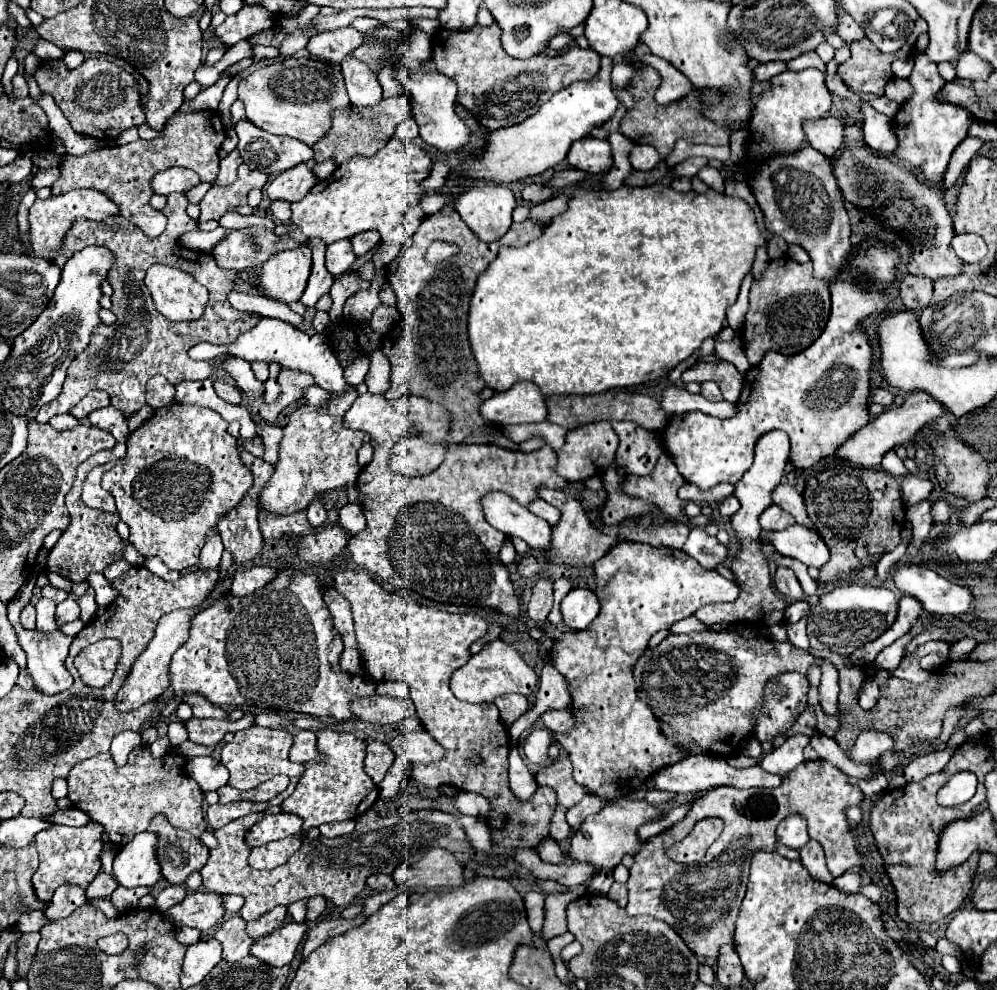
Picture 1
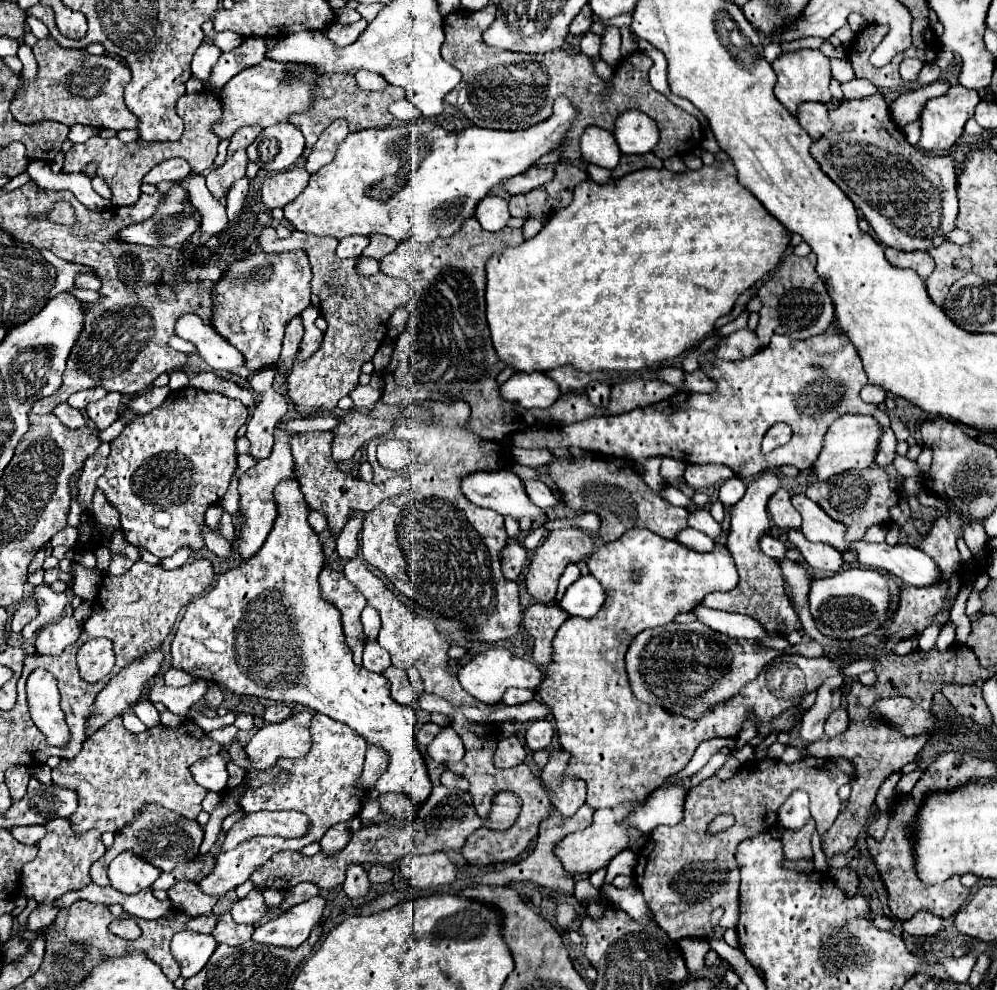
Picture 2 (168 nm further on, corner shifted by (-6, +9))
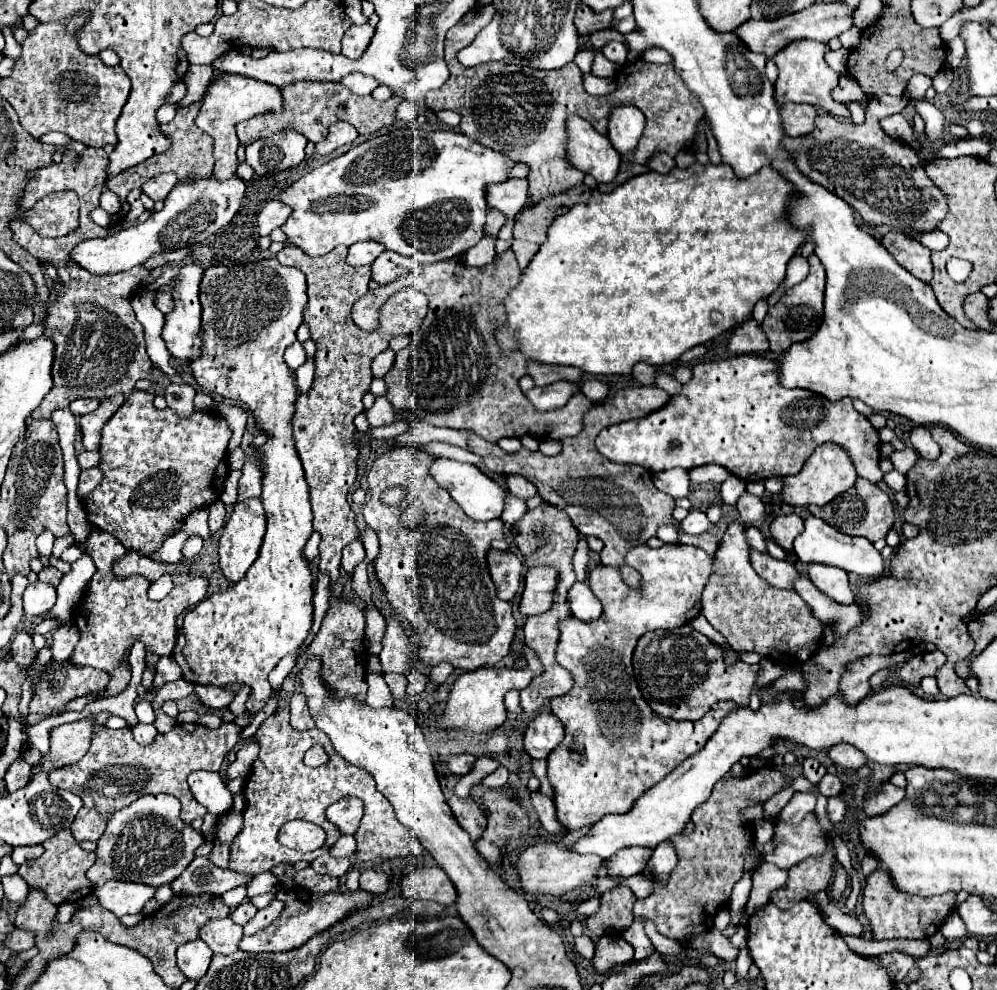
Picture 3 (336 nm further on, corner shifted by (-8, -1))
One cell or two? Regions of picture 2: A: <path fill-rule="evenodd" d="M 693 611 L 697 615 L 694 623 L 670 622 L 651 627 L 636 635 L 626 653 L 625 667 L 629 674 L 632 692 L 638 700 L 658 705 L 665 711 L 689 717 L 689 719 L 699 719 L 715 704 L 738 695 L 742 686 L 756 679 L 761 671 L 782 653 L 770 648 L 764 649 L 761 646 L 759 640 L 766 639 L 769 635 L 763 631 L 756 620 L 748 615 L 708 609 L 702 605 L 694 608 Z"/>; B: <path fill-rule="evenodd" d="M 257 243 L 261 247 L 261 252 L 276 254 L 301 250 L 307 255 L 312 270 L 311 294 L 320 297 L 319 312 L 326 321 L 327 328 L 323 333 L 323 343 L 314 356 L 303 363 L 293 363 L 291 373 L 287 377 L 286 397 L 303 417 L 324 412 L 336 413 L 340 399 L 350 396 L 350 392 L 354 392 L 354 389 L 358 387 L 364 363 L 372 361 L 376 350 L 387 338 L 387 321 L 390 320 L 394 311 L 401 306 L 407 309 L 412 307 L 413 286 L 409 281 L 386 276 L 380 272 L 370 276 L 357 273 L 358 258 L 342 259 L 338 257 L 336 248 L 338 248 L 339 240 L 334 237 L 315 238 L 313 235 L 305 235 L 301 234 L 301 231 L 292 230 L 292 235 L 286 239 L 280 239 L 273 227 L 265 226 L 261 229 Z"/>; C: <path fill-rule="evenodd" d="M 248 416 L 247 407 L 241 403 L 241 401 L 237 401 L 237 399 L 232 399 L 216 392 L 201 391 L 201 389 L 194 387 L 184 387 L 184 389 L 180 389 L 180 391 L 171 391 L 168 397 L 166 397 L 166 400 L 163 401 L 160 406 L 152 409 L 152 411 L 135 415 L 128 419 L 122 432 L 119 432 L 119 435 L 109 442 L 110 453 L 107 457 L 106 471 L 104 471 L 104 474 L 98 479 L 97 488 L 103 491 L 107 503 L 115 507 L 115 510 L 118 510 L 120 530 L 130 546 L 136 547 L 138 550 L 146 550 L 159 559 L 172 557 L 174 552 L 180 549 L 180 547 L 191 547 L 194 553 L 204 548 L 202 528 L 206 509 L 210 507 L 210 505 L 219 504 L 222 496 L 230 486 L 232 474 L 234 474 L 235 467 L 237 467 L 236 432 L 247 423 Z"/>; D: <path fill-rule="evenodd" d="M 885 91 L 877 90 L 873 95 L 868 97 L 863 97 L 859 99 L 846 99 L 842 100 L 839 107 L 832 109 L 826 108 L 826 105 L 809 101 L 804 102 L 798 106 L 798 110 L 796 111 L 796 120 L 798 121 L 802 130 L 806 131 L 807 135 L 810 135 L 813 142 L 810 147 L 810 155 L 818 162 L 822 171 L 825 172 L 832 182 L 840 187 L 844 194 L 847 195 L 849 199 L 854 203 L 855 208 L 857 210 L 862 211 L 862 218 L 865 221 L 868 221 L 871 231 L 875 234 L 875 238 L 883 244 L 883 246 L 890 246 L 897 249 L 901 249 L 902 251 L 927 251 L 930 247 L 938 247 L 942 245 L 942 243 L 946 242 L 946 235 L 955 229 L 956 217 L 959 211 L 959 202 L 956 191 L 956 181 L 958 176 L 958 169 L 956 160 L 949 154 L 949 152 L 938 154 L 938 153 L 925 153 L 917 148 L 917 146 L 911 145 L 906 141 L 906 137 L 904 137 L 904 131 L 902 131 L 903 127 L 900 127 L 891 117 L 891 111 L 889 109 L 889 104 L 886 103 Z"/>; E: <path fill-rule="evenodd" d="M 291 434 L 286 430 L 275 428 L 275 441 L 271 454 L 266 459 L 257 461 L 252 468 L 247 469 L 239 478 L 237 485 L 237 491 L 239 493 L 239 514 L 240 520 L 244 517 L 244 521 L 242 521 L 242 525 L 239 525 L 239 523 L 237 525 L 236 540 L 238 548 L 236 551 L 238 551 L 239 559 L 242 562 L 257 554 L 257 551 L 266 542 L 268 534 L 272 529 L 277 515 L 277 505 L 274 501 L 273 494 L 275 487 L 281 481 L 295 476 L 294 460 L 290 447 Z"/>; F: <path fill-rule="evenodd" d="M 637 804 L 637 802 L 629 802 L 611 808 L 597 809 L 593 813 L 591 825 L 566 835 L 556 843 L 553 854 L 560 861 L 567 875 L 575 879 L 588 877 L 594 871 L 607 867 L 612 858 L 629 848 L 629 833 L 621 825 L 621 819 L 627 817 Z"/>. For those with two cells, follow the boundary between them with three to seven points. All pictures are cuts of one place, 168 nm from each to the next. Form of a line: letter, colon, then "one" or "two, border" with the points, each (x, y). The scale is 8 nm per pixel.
A: two, border (697, 620), (734, 638), (743, 637), (758, 640)
B: one
C: one
D: two, border (829, 111), (828, 118), (831, 127), (817, 139), (813, 140)
E: one
F: one

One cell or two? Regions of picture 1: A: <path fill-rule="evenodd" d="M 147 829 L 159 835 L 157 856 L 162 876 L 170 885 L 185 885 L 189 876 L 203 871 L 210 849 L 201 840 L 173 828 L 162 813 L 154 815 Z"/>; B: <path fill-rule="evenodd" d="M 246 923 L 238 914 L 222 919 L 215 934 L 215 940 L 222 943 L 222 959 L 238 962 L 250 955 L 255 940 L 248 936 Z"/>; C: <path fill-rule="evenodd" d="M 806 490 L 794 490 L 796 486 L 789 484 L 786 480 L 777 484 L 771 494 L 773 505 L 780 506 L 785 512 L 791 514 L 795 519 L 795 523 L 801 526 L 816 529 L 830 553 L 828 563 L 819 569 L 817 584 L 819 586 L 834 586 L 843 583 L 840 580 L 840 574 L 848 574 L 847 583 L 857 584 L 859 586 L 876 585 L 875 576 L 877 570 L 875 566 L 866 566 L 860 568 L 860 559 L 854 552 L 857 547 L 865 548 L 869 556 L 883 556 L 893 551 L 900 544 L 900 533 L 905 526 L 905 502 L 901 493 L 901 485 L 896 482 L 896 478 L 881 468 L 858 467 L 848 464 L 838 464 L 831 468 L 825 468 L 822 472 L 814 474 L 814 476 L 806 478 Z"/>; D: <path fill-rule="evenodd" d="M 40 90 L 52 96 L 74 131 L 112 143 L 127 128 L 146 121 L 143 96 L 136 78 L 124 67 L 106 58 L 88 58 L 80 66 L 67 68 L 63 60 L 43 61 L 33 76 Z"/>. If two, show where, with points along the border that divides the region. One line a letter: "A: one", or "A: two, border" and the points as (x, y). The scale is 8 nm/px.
A: one
B: one
C: two, border (801, 492), (800, 495), (808, 518), (815, 525), (815, 528)
D: one

